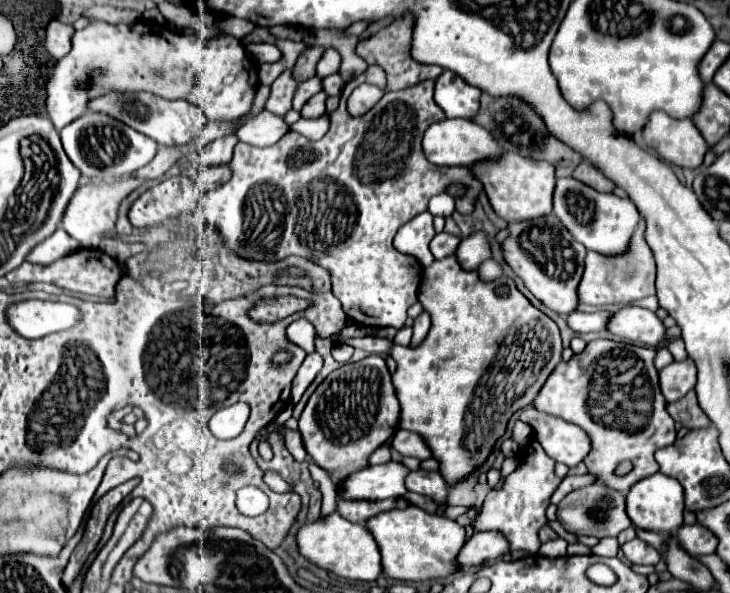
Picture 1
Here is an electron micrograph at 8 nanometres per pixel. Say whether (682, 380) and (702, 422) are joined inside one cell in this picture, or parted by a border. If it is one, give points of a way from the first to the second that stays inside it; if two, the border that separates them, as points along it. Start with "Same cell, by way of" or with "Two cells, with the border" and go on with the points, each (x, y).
Two cells, with the border (668, 403), (677, 402), (677, 400), (681, 400), (681, 398), (684, 398), (691, 390), (695, 389)

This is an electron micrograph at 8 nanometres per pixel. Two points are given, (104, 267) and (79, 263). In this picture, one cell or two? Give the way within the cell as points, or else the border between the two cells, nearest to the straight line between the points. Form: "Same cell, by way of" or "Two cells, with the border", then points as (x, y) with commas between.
Same cell, by way of (90, 275)

